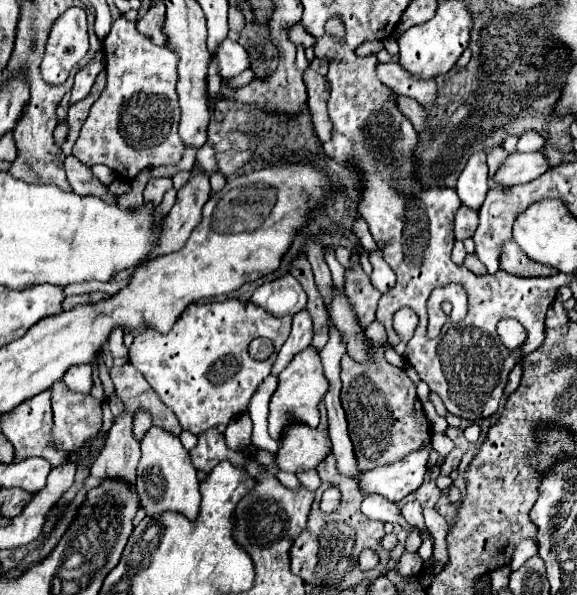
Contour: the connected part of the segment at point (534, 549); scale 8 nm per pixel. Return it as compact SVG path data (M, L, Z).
M524 540L524 542L520 542L520 546L516 548L516 552L514 552L514 556L512 556L510 568L512 568L512 570L520 568L520 566L522 566L530 556L534 556L534 554L538 554L538 546L536 546L534 540Z

